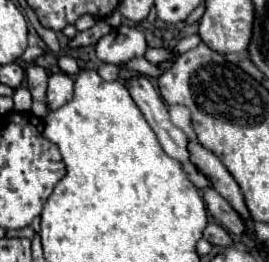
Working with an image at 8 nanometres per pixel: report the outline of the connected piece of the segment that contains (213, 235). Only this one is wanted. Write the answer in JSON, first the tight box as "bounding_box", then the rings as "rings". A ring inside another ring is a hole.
{"bounding_box":[203,222,233,246],"rings":[[[215,222],[207,224],[207,228],[205,228],[205,232],[203,232],[203,238],[209,240],[211,244],[215,244],[215,246],[231,246],[231,244],[233,244],[229,232],[227,232],[223,226],[215,224]]]}

